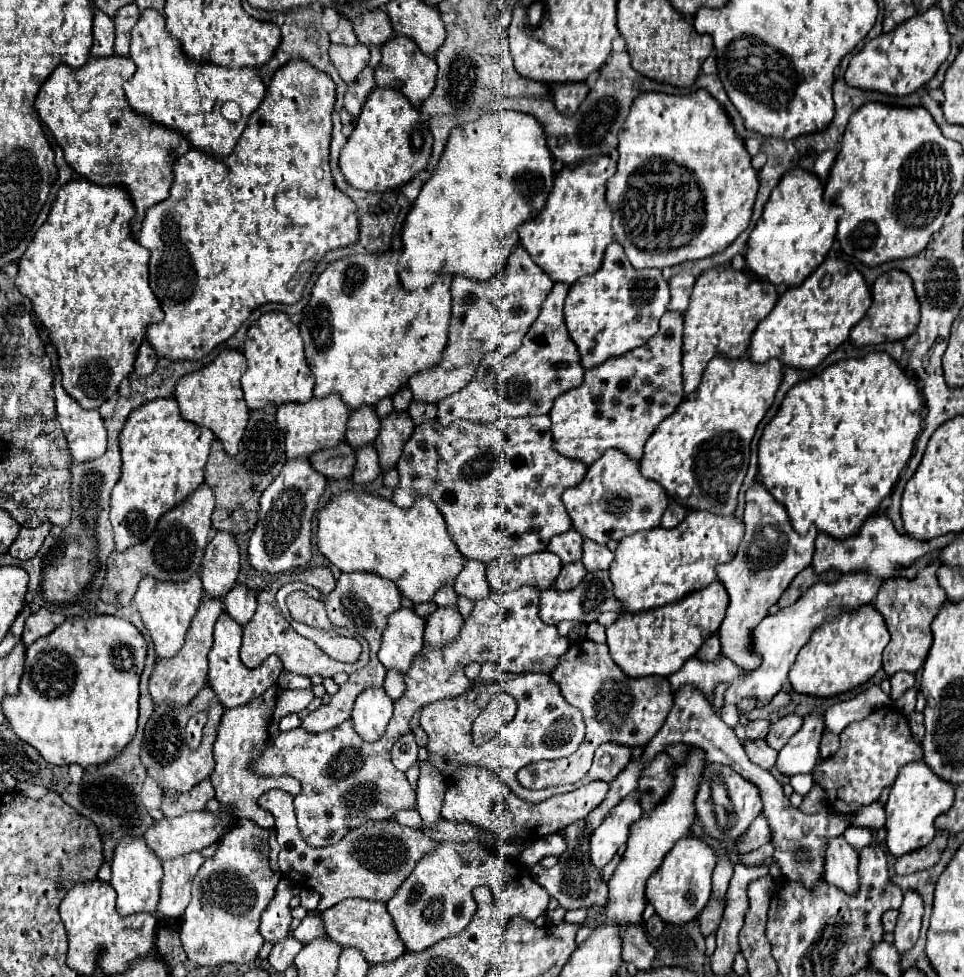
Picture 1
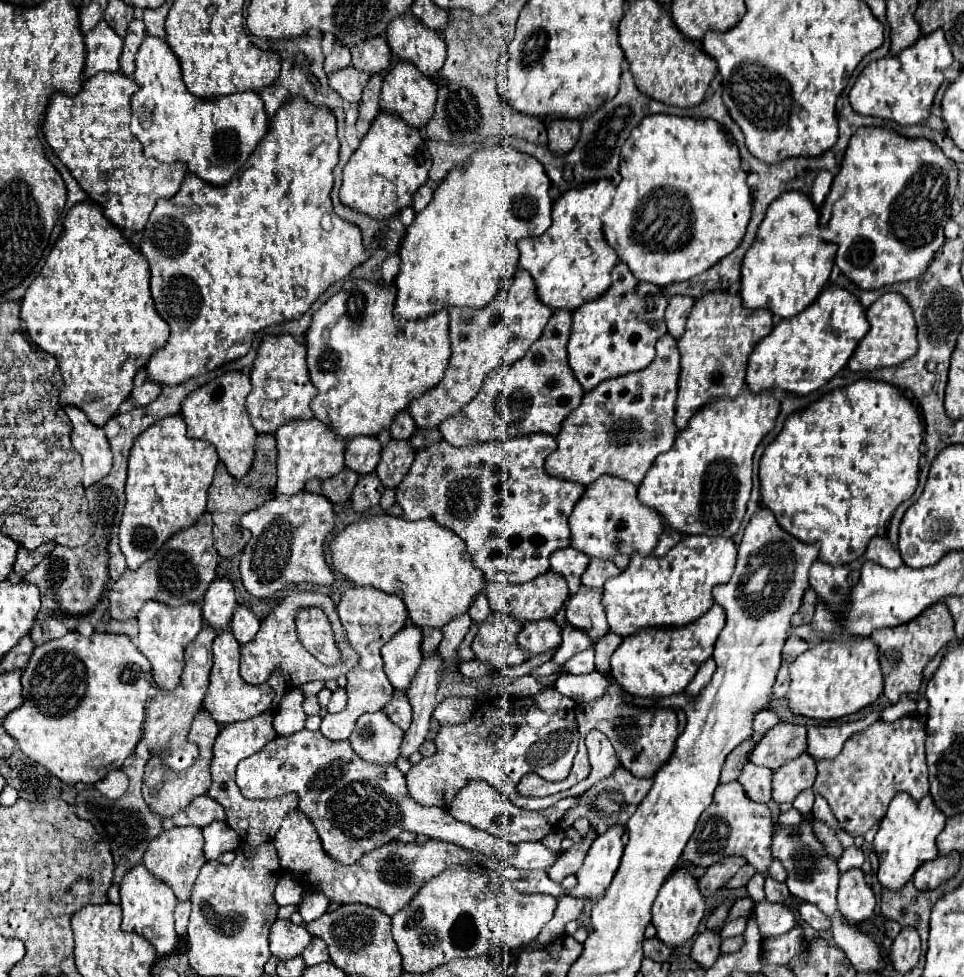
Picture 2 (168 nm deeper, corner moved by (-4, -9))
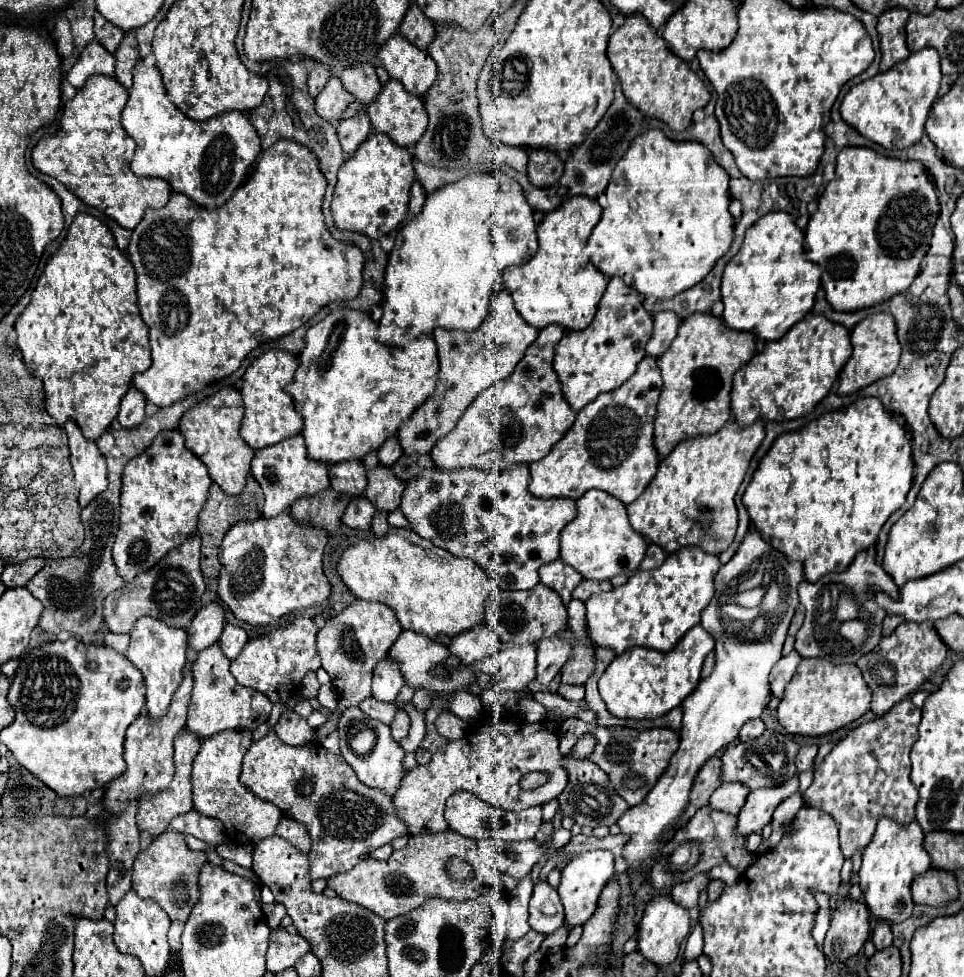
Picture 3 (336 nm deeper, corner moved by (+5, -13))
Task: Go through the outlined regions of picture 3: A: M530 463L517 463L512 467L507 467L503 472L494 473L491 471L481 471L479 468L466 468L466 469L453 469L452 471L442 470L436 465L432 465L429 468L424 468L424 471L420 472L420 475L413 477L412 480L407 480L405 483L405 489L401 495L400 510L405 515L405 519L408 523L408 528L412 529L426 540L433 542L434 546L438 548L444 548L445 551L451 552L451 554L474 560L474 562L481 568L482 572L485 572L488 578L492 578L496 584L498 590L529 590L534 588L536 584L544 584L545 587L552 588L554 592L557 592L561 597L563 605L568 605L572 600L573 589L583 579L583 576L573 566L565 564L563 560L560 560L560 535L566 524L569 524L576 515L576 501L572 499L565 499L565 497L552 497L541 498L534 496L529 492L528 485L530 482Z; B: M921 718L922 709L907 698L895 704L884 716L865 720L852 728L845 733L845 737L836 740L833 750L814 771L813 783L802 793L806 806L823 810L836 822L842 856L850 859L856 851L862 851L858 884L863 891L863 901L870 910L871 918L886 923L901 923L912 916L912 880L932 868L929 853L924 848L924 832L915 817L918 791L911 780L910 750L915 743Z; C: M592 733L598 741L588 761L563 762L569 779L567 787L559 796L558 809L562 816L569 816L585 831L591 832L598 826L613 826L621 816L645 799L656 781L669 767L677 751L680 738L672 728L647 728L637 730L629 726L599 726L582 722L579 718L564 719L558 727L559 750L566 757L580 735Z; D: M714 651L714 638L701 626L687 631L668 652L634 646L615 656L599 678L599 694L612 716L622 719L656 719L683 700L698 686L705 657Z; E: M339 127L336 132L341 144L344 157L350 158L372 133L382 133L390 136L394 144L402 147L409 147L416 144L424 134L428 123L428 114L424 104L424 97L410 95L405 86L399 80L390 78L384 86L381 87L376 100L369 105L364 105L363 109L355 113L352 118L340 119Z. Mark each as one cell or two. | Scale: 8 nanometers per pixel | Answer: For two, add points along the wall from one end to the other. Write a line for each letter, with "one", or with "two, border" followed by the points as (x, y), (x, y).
A: two, border (559, 559), (553, 559), (545, 563), (537, 571), (540, 582)
B: two, border (915, 819), (902, 823), (883, 815), (876, 822), (872, 836), (862, 851)
C: two, border (588, 760), (592, 761), (609, 777), (616, 791), (629, 806)
D: one
E: two, border (368, 105), (366, 113), (372, 132)

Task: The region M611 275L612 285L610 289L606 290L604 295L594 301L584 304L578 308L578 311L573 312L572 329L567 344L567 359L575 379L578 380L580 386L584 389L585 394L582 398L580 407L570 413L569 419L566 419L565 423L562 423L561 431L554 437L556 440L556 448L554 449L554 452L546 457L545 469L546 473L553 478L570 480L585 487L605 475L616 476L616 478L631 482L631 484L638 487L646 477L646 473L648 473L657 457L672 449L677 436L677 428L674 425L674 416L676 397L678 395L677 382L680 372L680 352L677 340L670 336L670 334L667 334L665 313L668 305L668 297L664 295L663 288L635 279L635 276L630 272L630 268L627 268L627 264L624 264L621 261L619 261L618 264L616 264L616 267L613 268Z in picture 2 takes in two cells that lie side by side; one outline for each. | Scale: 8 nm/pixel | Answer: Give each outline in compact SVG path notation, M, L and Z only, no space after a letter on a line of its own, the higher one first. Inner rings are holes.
M621 261L616 264L616 267L613 268L612 275L612 285L610 289L606 290L605 294L600 296L600 298L591 301L589 303L584 304L578 311L573 312L572 319L572 329L569 337L569 342L567 344L567 359L568 365L575 376L575 379L578 380L582 389L584 389L585 393L590 391L594 391L594 388L597 388L602 382L611 379L618 379L619 376L625 376L629 373L638 372L638 370L642 370L647 368L651 362L654 361L656 356L655 345L659 338L662 338L667 333L667 327L665 324L665 313L666 307L668 305L668 297L664 295L663 288L659 288L659 286L654 284L649 284L647 282L641 282L641 280L635 279L635 276L630 272L630 268L627 268L627 264L622 263Z
M666 333L657 340L655 350L654 361L647 368L619 376L618 379L606 380L594 391L584 394L580 407L570 413L569 419L562 423L561 431L554 437L556 448L546 457L546 473L553 478L570 480L585 487L605 475L616 476L636 487L640 486L657 457L672 449L677 436L674 425L680 372L677 340Z

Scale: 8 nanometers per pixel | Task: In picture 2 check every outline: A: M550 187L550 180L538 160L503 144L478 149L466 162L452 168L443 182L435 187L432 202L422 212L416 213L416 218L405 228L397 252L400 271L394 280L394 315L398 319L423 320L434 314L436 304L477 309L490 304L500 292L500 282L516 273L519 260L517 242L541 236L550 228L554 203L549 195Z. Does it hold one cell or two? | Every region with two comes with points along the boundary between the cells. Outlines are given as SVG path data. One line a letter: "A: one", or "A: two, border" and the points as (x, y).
A: one

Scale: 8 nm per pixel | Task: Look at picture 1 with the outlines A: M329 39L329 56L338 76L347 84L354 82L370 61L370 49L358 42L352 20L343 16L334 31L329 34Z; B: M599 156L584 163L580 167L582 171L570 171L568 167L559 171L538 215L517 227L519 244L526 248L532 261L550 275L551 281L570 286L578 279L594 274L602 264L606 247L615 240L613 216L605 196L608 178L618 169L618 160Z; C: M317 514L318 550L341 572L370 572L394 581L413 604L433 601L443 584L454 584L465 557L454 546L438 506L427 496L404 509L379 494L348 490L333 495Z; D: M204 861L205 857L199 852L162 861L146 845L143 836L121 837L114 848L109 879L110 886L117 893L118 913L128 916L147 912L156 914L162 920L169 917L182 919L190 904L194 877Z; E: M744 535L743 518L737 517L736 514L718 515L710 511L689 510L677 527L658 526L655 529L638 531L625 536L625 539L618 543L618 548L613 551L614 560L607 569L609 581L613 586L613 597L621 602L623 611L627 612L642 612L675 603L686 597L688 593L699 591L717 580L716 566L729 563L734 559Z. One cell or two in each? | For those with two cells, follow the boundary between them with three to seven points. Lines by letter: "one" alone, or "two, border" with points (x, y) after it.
A: two, border (359, 42), (352, 45), (337, 42), (331, 43)
B: one
C: one
D: two, border (163, 861), (161, 863), (162, 876), (155, 913)
E: one

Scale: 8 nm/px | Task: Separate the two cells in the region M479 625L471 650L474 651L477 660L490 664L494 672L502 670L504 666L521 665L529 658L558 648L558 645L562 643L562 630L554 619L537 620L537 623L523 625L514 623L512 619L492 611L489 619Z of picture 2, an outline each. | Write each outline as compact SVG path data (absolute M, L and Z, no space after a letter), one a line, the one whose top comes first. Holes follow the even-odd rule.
M497 612L490 614L471 644L475 658L490 664L494 672L504 666L521 665L527 661L526 654L518 648L517 637L523 624L517 624Z
M554 619L537 620L523 625L517 637L518 648L527 659L558 648L562 643L562 630Z

